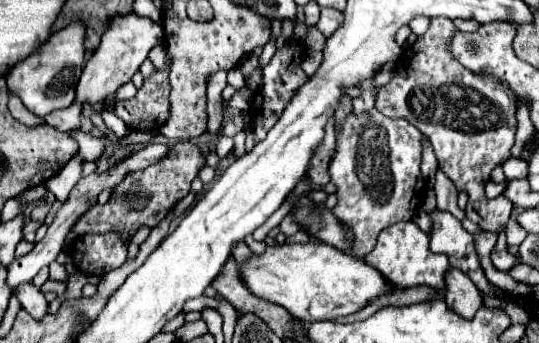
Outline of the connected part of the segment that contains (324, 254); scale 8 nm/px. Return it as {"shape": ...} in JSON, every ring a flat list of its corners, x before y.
{"shape":[[312,241,306,245,284,243,282,247,268,247,264,255,254,255,248,265,240,267,240,273,254,295,286,307,304,323,332,321,356,313,376,297,398,291,366,261,326,243,316,245]]}

